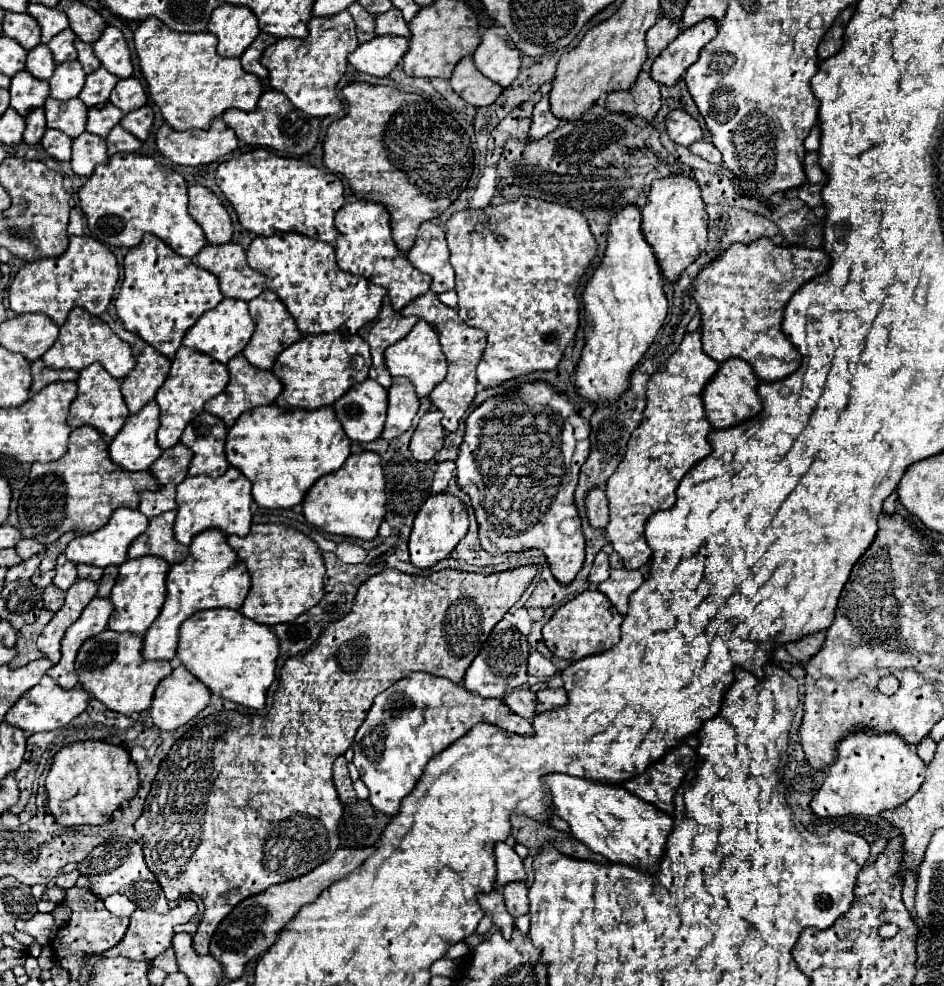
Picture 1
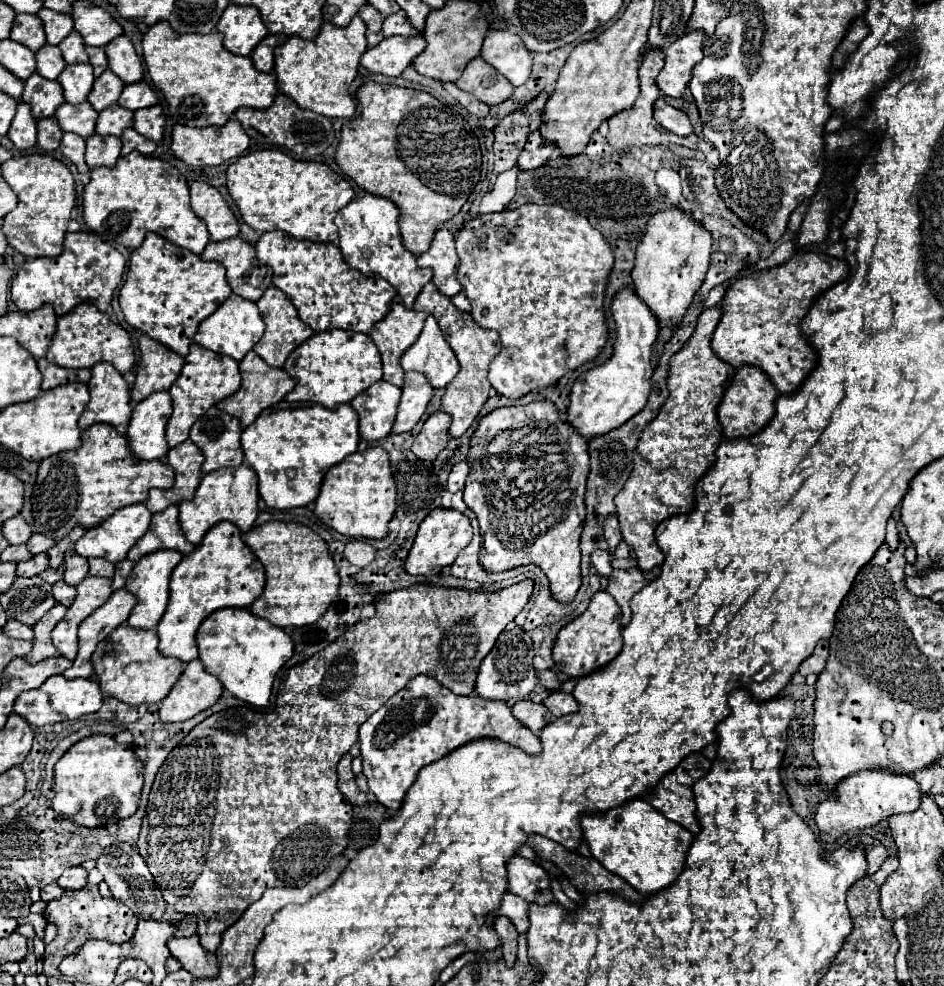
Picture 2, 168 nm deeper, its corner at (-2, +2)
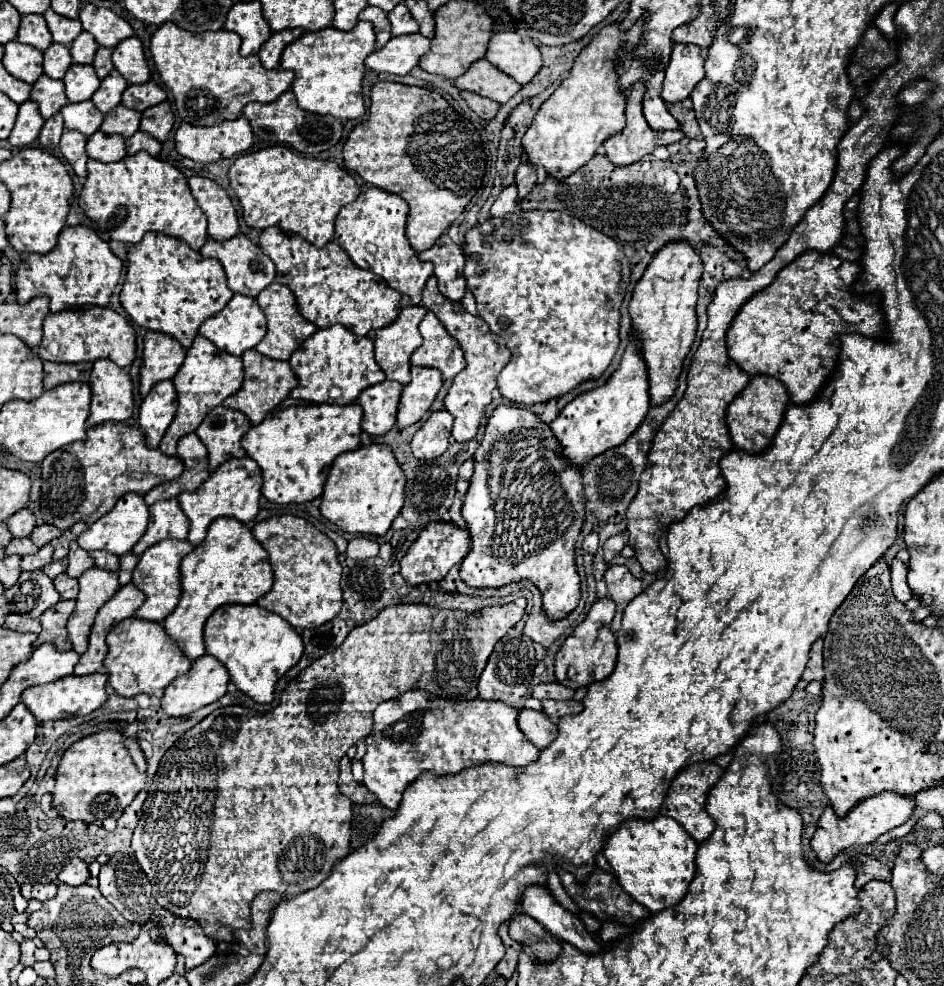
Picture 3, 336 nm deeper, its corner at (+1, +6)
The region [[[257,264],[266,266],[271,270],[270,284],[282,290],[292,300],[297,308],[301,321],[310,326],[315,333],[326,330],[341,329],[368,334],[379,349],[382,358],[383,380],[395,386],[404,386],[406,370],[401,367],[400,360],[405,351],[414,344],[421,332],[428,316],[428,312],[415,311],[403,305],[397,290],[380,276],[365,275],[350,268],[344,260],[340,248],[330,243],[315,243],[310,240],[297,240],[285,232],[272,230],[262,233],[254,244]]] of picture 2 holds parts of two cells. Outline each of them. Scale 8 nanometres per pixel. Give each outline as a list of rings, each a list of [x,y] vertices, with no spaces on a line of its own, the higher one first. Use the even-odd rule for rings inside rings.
[[[272,230],[262,233],[254,244],[257,264],[271,270],[270,284],[282,290],[297,308],[301,321],[310,326],[315,333],[341,329],[368,334],[374,324],[384,320],[398,295],[397,290],[380,276],[365,275],[350,268],[344,260],[340,248],[330,243],[315,243],[310,240],[297,240],[285,232]]]
[[[396,295],[393,305],[391,305],[391,309],[384,320],[374,324],[371,331],[368,332],[369,337],[373,339],[375,346],[379,349],[382,358],[383,380],[395,386],[404,386],[406,370],[401,367],[400,360],[405,351],[419,339],[428,316],[430,316],[428,312],[408,309],[403,305],[402,299]]]

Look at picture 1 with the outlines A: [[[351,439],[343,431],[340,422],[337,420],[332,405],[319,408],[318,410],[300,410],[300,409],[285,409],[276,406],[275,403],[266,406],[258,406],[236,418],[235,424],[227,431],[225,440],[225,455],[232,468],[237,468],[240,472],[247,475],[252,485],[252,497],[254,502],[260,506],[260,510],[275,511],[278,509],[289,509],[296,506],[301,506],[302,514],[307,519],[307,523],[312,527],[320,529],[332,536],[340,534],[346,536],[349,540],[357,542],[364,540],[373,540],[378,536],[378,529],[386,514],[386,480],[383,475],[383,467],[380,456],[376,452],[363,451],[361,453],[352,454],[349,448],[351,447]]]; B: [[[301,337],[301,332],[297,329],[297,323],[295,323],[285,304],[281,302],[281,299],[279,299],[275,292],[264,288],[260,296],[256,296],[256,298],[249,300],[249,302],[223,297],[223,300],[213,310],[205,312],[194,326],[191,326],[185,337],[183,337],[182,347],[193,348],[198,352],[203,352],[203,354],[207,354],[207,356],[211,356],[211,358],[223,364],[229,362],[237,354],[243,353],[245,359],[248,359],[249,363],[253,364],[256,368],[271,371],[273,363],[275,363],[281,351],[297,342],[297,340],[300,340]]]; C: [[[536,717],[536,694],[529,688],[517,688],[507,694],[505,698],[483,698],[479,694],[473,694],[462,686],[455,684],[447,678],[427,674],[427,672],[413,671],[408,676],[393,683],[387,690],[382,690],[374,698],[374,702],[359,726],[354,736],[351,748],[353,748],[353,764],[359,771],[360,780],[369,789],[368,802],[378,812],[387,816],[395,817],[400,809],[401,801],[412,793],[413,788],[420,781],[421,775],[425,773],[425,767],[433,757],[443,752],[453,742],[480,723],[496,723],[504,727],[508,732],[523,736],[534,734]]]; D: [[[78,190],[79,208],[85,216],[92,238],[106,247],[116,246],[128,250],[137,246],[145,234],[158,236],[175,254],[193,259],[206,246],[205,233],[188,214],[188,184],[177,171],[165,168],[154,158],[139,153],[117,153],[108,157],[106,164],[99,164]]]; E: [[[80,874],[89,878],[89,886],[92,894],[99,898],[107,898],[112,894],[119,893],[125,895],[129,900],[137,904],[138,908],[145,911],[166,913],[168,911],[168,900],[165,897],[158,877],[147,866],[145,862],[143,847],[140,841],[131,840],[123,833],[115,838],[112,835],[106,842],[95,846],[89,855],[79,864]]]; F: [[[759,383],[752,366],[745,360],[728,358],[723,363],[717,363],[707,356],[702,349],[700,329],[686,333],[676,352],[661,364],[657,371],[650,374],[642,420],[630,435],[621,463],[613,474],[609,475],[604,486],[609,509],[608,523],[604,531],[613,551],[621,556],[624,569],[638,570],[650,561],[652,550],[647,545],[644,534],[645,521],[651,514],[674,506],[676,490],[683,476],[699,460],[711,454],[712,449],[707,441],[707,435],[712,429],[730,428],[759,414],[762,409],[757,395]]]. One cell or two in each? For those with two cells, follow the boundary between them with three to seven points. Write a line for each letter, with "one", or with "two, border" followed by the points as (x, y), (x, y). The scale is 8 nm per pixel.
A: two, border (350, 453), (337, 469), (323, 475), (305, 493), (300, 503), (301, 505)
B: two, border (247, 302), (248, 314), (254, 321), (254, 329), (248, 342), (241, 350), (242, 352)
C: two, border (502, 698), (513, 711), (532, 721)
D: one
E: one
F: two, border (720, 363), (701, 391), (704, 415), (712, 428)

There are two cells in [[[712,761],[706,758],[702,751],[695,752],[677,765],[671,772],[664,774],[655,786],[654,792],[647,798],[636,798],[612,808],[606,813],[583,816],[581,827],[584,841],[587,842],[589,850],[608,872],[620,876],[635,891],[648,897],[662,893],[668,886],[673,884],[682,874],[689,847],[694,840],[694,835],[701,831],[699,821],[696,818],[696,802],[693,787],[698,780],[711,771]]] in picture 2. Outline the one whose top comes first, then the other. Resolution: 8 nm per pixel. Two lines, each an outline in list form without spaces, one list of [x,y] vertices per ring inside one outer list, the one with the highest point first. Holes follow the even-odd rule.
[[[702,751],[695,752],[677,765],[671,772],[664,774],[655,786],[654,792],[647,797],[648,804],[656,811],[661,812],[665,818],[680,824],[687,831],[696,835],[701,831],[699,821],[696,818],[696,802],[693,787],[698,780],[711,771],[712,761],[706,758]]]
[[[636,798],[630,802],[622,804],[617,808],[612,808],[606,813],[583,816],[581,827],[584,834],[584,841],[587,842],[589,850],[608,872],[620,876],[627,884],[630,884],[635,891],[648,897],[654,894],[662,893],[668,886],[673,884],[682,874],[685,868],[685,862],[689,847],[694,840],[694,834],[687,831],[680,824],[676,824],[656,811],[647,798]]]

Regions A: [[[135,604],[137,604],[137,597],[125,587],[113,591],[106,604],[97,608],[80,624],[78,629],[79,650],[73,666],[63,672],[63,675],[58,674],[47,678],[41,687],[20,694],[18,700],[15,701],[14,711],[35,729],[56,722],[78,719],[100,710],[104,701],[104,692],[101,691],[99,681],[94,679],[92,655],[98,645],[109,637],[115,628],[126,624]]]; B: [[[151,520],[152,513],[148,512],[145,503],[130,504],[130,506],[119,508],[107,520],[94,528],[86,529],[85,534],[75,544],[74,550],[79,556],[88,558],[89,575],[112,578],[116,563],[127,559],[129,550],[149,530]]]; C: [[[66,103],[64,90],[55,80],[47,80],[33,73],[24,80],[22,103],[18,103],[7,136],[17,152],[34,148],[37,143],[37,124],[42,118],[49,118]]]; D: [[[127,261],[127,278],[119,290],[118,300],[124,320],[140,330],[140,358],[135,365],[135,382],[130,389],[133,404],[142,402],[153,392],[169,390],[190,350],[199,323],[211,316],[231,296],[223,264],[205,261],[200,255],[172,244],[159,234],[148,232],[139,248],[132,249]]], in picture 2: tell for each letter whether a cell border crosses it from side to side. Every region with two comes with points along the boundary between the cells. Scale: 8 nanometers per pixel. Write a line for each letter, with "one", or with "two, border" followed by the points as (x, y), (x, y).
A: two, border (61, 675), (69, 678), (93, 677)
B: two, border (88, 558), (94, 556), (104, 557), (115, 564)
C: two, border (22, 101), (25, 101), (30, 106), (32, 116), (37, 121)
D: two, border (142, 334), (144, 333), (157, 339), (183, 356)

